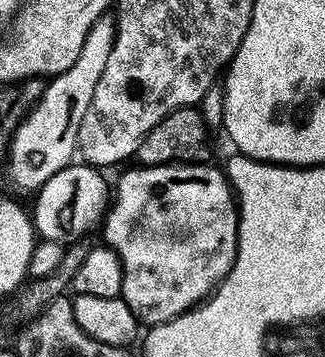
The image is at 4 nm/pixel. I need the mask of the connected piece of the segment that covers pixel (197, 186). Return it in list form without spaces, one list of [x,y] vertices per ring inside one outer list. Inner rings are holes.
[[[171,163],[168,165],[148,165],[130,169],[118,181],[118,194],[113,194],[112,204],[101,222],[101,240],[118,253],[122,260],[122,271],[124,274],[124,300],[134,311],[135,317],[143,326],[153,327],[162,324],[163,321],[171,321],[174,317],[180,316],[187,309],[194,308],[203,299],[211,296],[218,284],[222,282],[230,273],[230,268],[234,266],[234,260],[238,254],[238,206],[232,186],[223,170],[218,169],[211,163]]]

